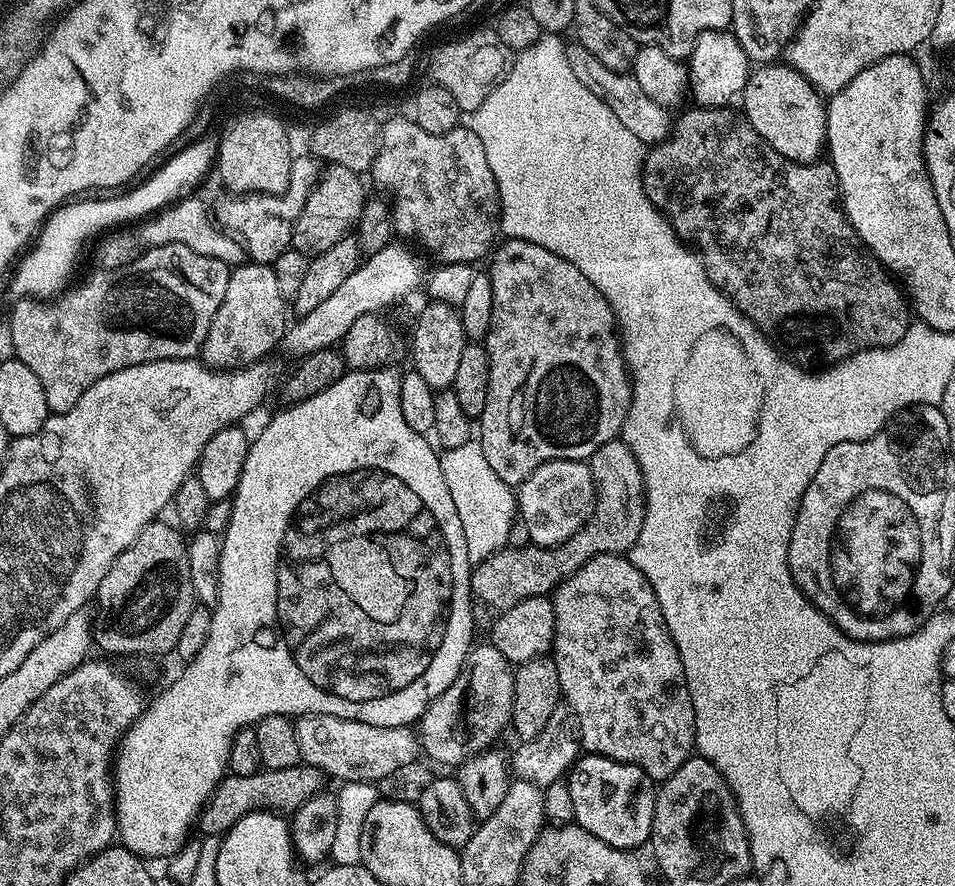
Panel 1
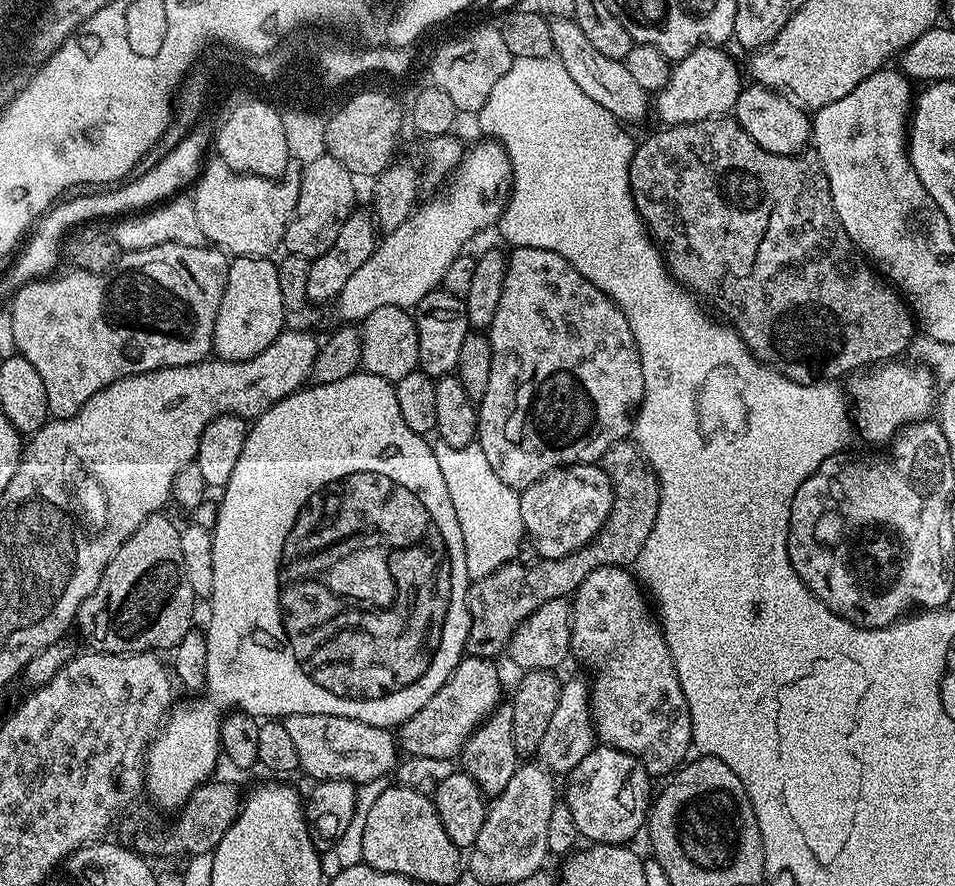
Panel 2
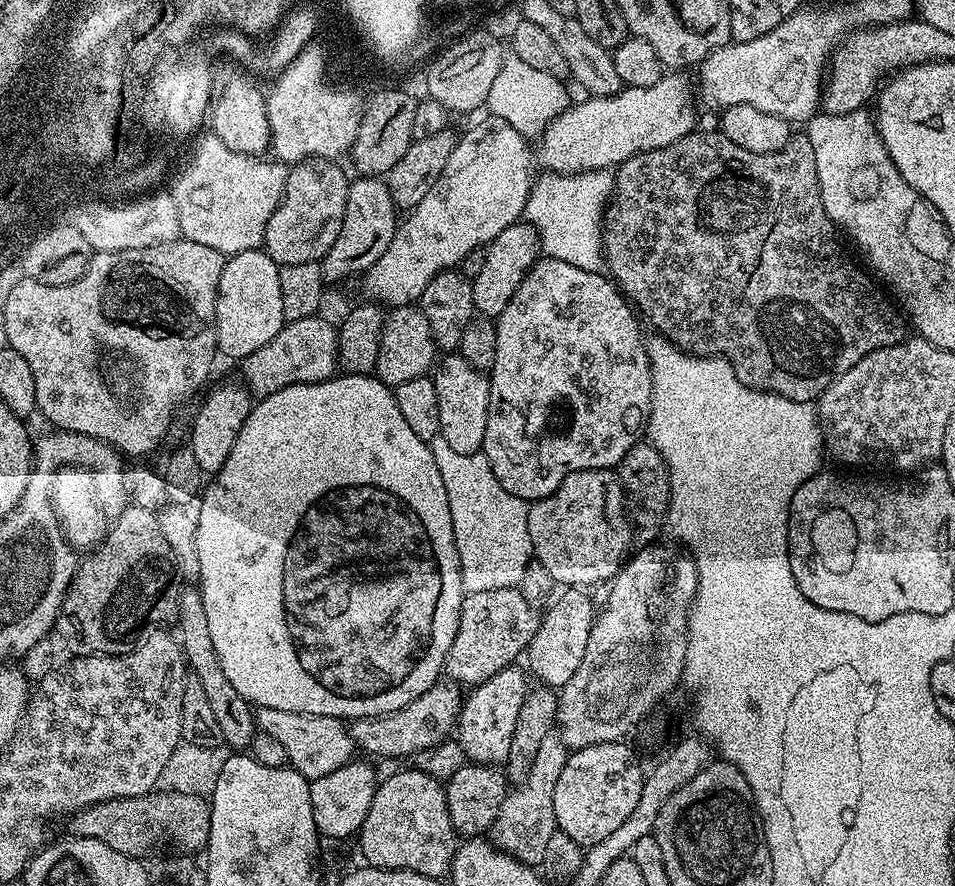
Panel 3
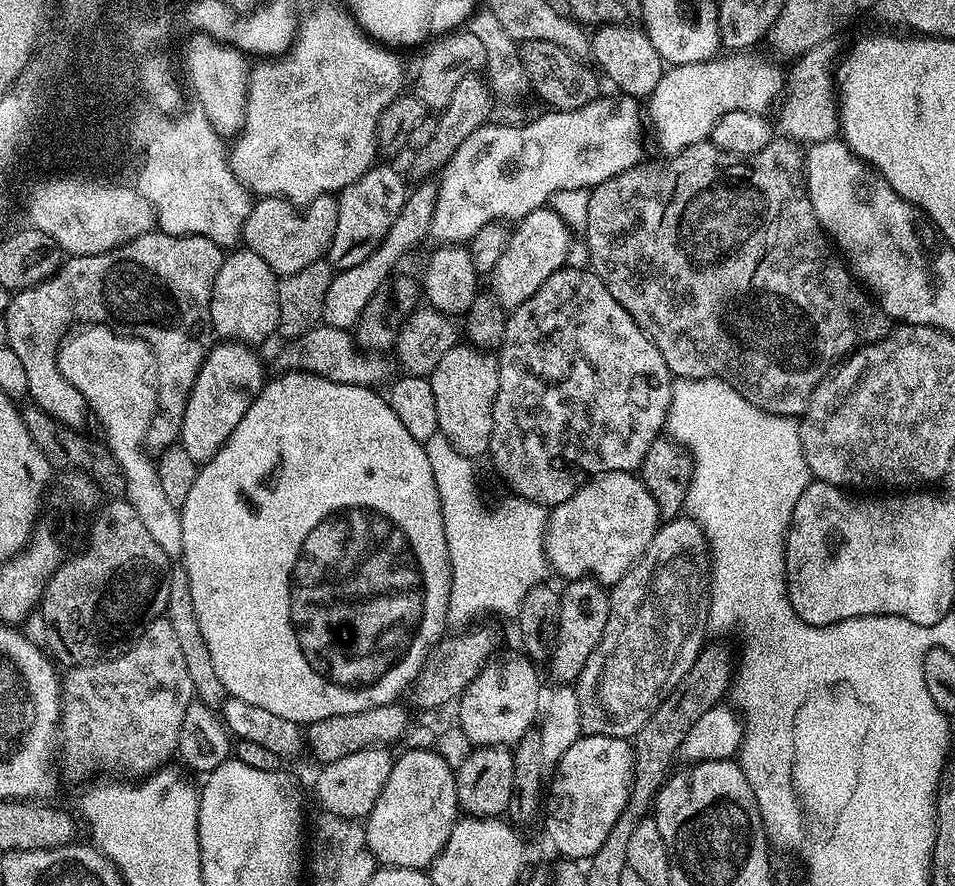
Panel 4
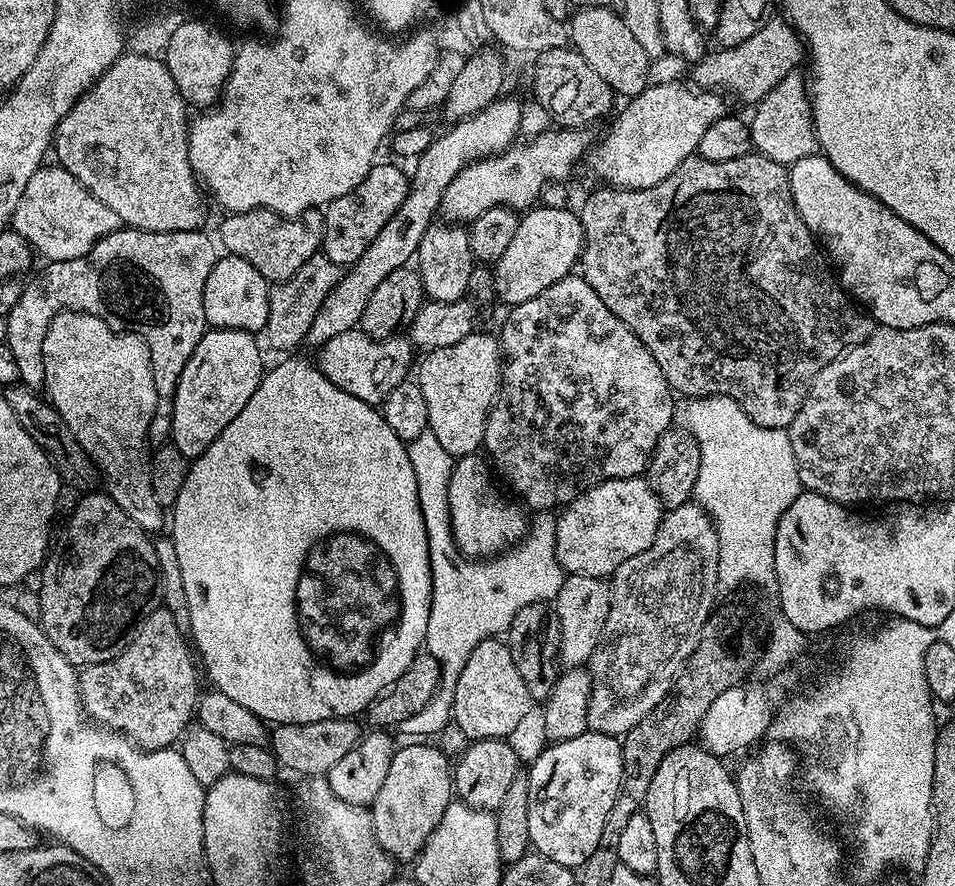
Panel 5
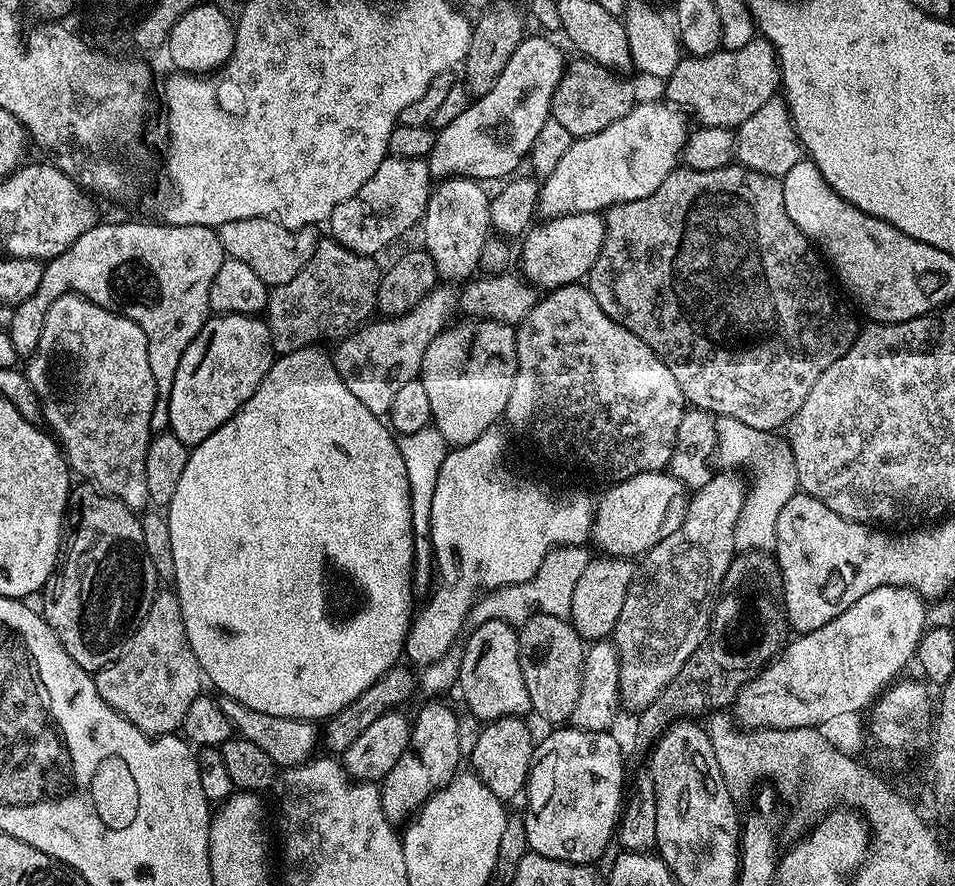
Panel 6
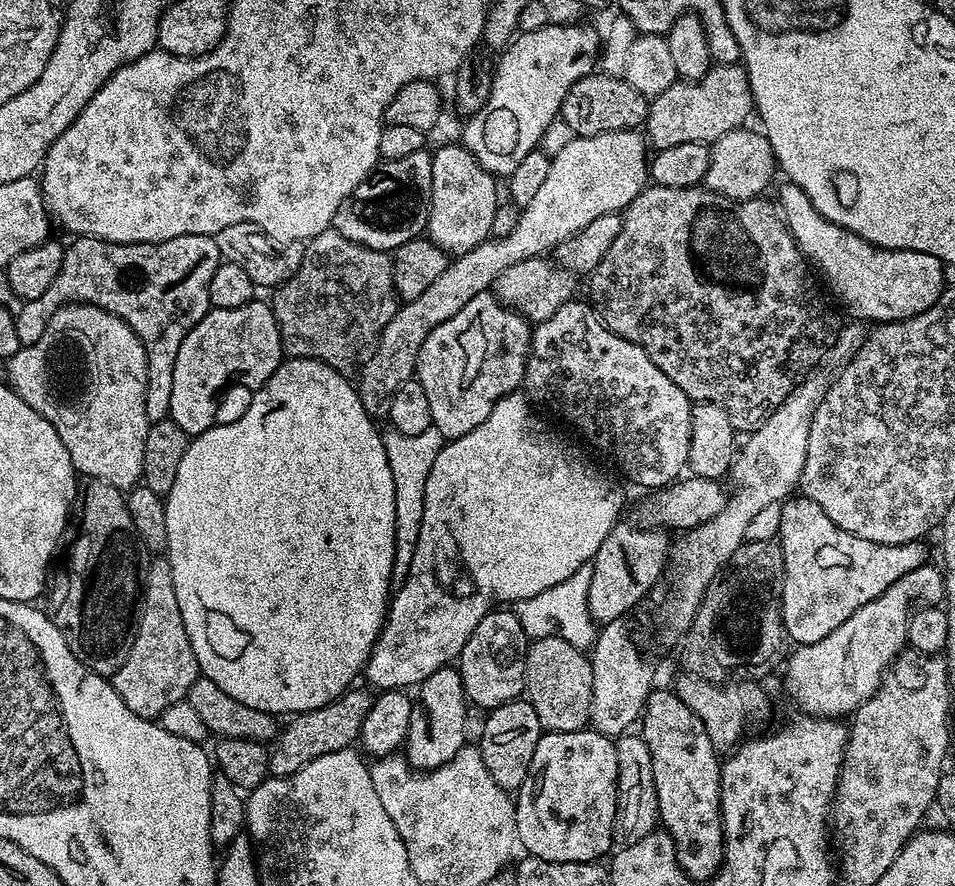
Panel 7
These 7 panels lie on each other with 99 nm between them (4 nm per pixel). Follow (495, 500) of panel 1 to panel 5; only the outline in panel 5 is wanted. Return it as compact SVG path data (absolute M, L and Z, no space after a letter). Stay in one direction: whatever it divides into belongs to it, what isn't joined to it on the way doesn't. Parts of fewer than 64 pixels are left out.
M429 431L418 434L418 438L410 441L408 453L418 482L420 509L426 522L428 553L432 562L432 606L423 651L435 657L440 664L440 686L434 698L426 702L418 714L410 714L410 718L403 720L398 728L408 738L436 738L453 719L452 703L456 697L458 678L474 646L507 633L514 622L514 614L518 614L522 606L555 601L562 590L566 573L556 557L557 517L548 510L537 511L536 520L534 516L524 539L503 554L488 559L465 556L452 539L449 519L448 483L452 477L454 457L442 450L442 442L438 442L438 438Z

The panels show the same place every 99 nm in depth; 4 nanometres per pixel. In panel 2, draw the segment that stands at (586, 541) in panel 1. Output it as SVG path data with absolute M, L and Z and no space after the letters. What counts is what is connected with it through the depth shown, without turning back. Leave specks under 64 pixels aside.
M628 438L606 450L602 457L602 467L610 478L614 502L603 530L585 548L579 548L566 558L540 558L535 561L537 564L503 564L498 570L494 570L494 574L486 574L486 578L471 581L468 590L470 626L467 655L496 658L499 652L501 655L507 649L516 627L527 616L534 614L534 610L538 610L542 602L571 597L596 568L607 564L616 568L635 565L638 554L642 554L642 546L646 546L646 538L650 538L650 530L654 530L654 522L658 518L660 484L648 463L644 461L640 449Z

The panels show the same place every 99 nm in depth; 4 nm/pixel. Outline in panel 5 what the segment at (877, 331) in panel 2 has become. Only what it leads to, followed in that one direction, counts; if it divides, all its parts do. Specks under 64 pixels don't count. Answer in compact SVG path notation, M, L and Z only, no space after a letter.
M693 154L686 158L686 162L682 162L678 166L678 170L674 170L674 174L662 178L662 182L658 182L654 186L650 186L649 188L600 186L600 189L598 189L597 192L590 193L589 196L585 198L584 205L578 208L578 215L582 222L582 230L584 231L584 250L580 253L579 271L582 273L584 280L590 282L590 286L594 286L594 294L598 294L598 298L602 298L602 302L606 302L606 306L609 310L613 312L619 320L626 322L626 326L630 326L630 330L633 334L648 347L650 354L654 358L654 362L658 362L658 366L666 378L668 387L672 389L673 393L680 395L681 392L684 398L729 396L732 400L737 400L737 402L740 403L742 410L755 424L766 426L767 428L783 429L787 429L788 425L794 422L794 414L798 414L798 410L802 410L802 402L806 402L806 394L810 390L814 378L818 378L818 374L822 374L822 370L826 365L830 362L834 362L839 356L844 355L845 352L848 352L854 346L866 342L866 338L870 338L878 327L871 315L849 295L844 285L840 283L837 273L834 271L833 265L826 259L817 237L806 226L806 222L802 222L802 218L798 214L798 210L794 204L794 198L792 197L792 187L790 186L791 178L789 173L789 169L785 167L785 165L759 154L749 154L742 158L730 158L730 162L710 162L698 154Z

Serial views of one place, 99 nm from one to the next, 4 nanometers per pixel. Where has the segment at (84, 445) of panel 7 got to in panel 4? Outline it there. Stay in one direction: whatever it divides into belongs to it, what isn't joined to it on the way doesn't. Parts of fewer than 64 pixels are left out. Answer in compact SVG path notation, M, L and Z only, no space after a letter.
M102 324L84 326L80 332L69 335L60 345L60 352L56 356L58 366L62 374L84 396L84 403L88 405L91 415L97 416L104 423L104 436L109 450L120 464L126 478L126 498L138 510L138 518L146 525L146 530L158 546L168 555L169 561L176 562L182 557L182 522L180 521L180 508L166 498L162 490L162 482L158 482L158 470L150 459L149 453L144 447L144 435L151 426L156 413L156 394L158 381L156 379L156 359L145 340L139 340L136 336L125 336Z

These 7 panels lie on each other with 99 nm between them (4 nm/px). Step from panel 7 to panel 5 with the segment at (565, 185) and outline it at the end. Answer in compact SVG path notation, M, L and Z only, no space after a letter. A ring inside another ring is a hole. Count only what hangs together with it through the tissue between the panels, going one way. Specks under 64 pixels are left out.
M664 80L661 84L652 82L642 94L625 103L628 105L621 110L612 129L586 156L586 164L592 167L600 182L617 188L649 188L674 174L674 170L699 149L706 126L725 115L725 97L700 86L685 84L676 80ZM359 327L345 328L348 328L345 332L336 332L325 342L324 349L320 352L320 360L318 359L320 373L330 378L334 386L354 394L354 398L362 398L373 406L379 405L386 398L386 394L394 390L394 386L409 379L411 372L408 371L411 368L413 371L414 349L411 339L404 337L403 340L403 335L397 334L386 336L383 340L375 340L373 336L361 332Z

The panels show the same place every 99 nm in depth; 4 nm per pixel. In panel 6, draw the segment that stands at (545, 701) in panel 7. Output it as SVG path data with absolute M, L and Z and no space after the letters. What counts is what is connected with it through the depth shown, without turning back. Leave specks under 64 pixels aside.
M533 614L526 623L519 625L518 650L532 712L549 720L552 726L571 721L580 693L580 675L584 672L585 641L565 617Z

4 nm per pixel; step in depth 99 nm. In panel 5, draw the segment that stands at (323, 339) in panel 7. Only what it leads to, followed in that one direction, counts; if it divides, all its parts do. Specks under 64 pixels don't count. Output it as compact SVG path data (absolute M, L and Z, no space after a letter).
M317 254L306 258L305 264L290 278L273 283L268 289L270 294L270 314L266 337L276 348L296 348L304 340L304 335L312 328L312 323L317 323L320 309L323 308L326 298L336 289L342 275L341 265L330 262L330 258L323 254Z

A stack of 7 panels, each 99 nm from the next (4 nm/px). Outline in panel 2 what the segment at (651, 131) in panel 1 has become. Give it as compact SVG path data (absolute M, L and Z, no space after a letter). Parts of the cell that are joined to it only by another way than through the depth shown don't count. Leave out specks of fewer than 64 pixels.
M558 18L550 23L550 38L552 39L552 50L557 60L566 66L570 78L585 92L589 98L594 98L602 110L606 110L615 120L632 126L635 120L640 120L650 112L650 96L638 86L638 82L630 75L630 70L622 60L606 58L597 48L590 46L586 34L582 34L582 26L576 24L572 18Z

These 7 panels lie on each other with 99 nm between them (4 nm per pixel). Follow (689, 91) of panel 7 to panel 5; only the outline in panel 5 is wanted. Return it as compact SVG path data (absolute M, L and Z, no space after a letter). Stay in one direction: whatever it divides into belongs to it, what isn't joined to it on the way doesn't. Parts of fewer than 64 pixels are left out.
M769 18L764 21L764 24L758 30L758 34L750 34L750 38L746 38L746 42L742 42L738 46L734 46L733 48L720 48L719 50L715 50L716 52L709 51L707 54L700 57L699 60L695 61L691 65L692 68L692 80L691 83L696 86L711 86L716 90L723 90L729 97L737 96L740 100L745 100L749 106L755 106L759 104L760 99L762 99L766 94L770 94L770 90L774 90L774 86L778 86L778 82L782 82L782 78L786 78L786 74L790 74L791 72L797 71L801 66L800 63L805 63L806 60L806 45L800 35L799 32L796 31L795 28L792 27L791 24L788 23L787 19L779 18L780 20L775 20L775 18Z

